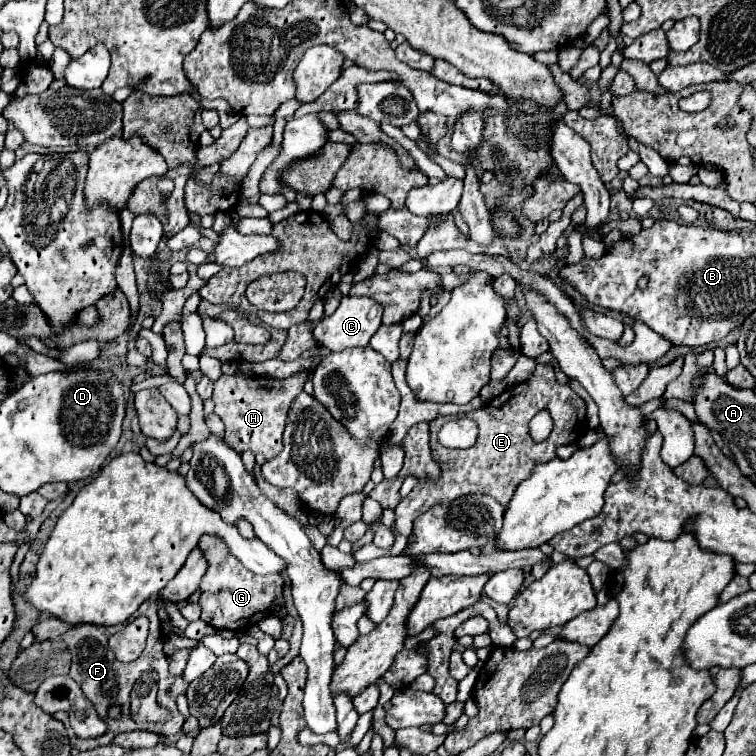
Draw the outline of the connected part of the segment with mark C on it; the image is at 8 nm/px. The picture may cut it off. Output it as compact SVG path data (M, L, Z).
M343 297L339 309L331 317L325 317L317 323L317 327L313 329L313 339L329 351L367 347L369 339L381 325L381 313L383 307L377 301L371 301L369 297Z

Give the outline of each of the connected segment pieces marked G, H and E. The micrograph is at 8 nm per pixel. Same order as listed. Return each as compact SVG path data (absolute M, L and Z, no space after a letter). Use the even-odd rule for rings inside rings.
M201 537L199 547L203 547L203 555L207 559L207 573L199 585L199 605L201 619L215 629L229 631L247 631L251 625L257 625L261 619L273 615L273 607L279 607L279 619L287 615L283 601L285 577L277 573L277 577L257 577L249 569L245 569L239 559L229 551L229 547L221 541L221 537Z
M223 375L219 381L215 381L215 391L213 391L213 403L215 403L215 413L221 417L225 423L225 437L227 443L233 449L243 451L253 451L261 453L265 459L271 459L279 455L279 449L283 449L281 435L285 429L285 417L291 401L303 391L303 381L307 375L295 375L289 379L261 379L261 377L229 377Z
M551 363L537 365L531 377L511 389L505 389L499 397L487 401L483 407L469 411L467 417L477 421L479 425L479 437L477 443L471 449L447 449L437 443L437 433L447 423L447 415L439 415L433 421L429 421L429 447L431 447L431 459L439 463L441 475L437 481L431 479L417 479L417 485L413 491L401 499L401 503L395 509L397 515L397 529L401 535L409 537L413 529L413 521L419 517L419 513L425 513L431 509L431 505L453 501L461 495L469 493L487 493L495 497L503 507L513 497L515 487L537 463L555 459L555 449L559 445L575 443L585 431L587 431L587 405L585 401L569 387L561 385L555 379L555 371ZM547 409L553 419L553 431L543 443L535 443L529 435L529 421L539 413Z

